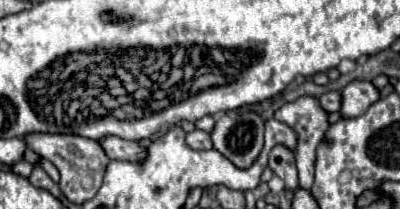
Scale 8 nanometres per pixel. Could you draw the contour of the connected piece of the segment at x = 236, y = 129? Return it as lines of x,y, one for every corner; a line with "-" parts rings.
228,111
216,119
212,145
236,167
246,169
264,147
264,119
256,111

